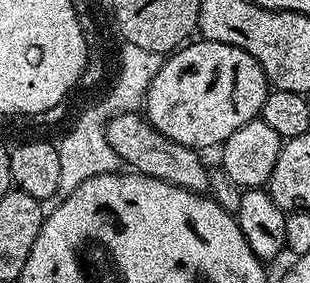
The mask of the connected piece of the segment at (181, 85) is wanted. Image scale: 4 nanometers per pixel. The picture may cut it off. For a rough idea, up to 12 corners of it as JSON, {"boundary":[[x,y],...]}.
{"boundary":[[204,38],[162,63],[143,112],[188,148],[260,117],[257,59]]}

